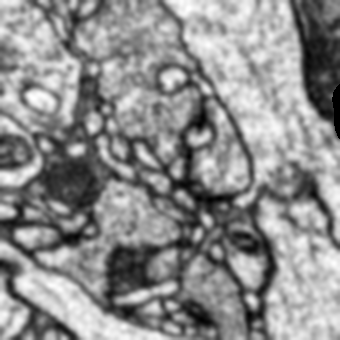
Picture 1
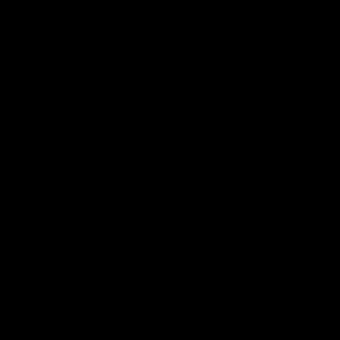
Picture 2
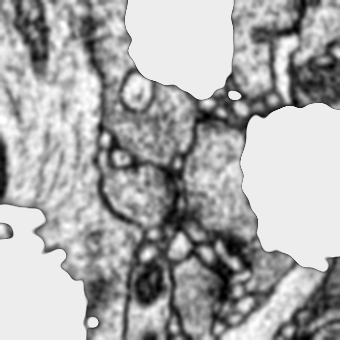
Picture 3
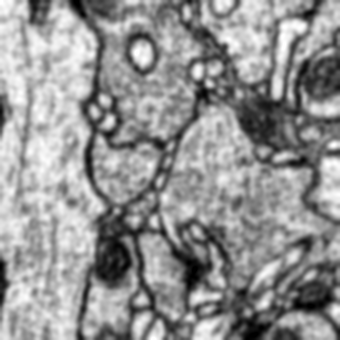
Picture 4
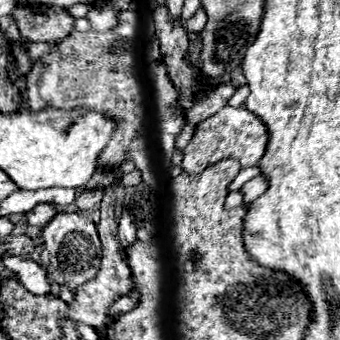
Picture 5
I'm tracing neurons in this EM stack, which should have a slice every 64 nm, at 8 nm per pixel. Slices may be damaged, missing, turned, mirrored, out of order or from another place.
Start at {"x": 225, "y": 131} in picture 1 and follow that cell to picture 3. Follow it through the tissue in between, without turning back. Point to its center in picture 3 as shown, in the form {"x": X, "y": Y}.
{"x": 144, "y": 191}

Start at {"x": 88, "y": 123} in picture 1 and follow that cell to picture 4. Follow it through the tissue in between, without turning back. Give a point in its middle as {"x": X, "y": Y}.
{"x": 215, "y": 67}

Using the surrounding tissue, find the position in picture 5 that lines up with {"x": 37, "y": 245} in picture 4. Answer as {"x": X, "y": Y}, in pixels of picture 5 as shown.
{"x": 316, "y": 59}

